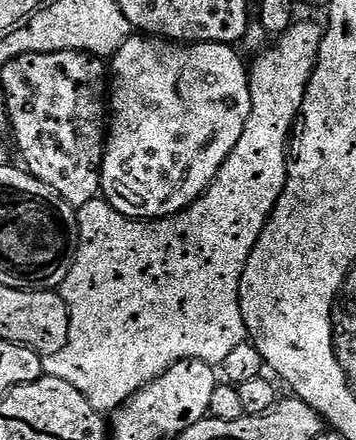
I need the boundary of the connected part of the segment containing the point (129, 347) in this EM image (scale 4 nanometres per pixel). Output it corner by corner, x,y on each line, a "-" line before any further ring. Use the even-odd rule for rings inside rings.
297,20
285,33
279,34
276,41
268,50
257,52
251,62
248,74
248,86
250,87
250,119
246,119
246,131
242,131
242,139
238,139
238,147
222,163
215,181
204,196
198,198
189,209
183,213
175,213
172,217
159,219
130,219
122,215
103,199
97,199
79,206
76,209
78,219
78,251
72,264
72,270
66,275
66,279
59,287
60,298
66,303
70,315
70,335
66,339
66,347
54,355
44,357
44,376
62,379
62,383
70,383
74,391
78,391
88,400
90,407
94,407
102,415
111,415
120,408
124,402
134,396
139,389
146,387
154,379
158,379
174,363
179,361
201,361
213,367
223,366
224,360
240,345
249,340
248,328
242,319
242,307
240,306
240,280
246,263
252,259
261,244
260,236
268,222
268,216
274,211
278,199
284,190
284,184
288,178
288,159
290,156
290,138
296,124
296,117
302,107
302,99
306,95
306,87
312,78
312,72
318,59
320,44
324,38
324,29
316,26
312,21

